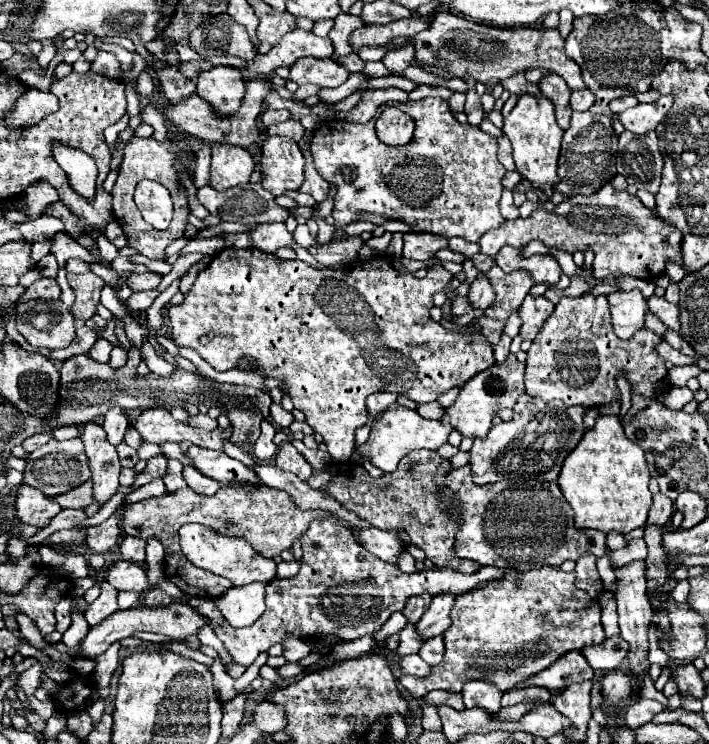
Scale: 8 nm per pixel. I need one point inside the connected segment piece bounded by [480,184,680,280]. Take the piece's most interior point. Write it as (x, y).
(626, 239)

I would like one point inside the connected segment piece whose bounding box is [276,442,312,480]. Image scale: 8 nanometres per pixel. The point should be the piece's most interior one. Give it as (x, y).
(288, 458)

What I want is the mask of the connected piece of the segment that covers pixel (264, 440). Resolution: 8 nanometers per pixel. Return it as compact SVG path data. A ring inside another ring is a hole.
M264 420L262 422L262 434L260 438L256 440L254 444L254 454L260 458L260 460L268 460L276 454L276 444L274 444L274 434L276 434L276 428L272 426L272 422Z

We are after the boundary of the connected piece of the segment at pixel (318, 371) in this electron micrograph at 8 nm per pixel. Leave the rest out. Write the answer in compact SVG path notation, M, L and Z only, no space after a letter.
M224 248L222 252L218 252L212 262L198 274L194 286L190 288L190 292L184 296L184 302L182 304L176 304L168 310L168 322L170 322L170 338L176 340L176 344L180 346L190 346L194 348L212 368L224 372L224 370L232 370L232 368L238 368L240 360L242 358L252 358L256 362L256 368L252 368L254 374L258 376L272 376L272 378L280 378L282 380L282 394L288 394L290 400L294 402L294 408L302 410L306 414L306 422L318 432L322 434L326 446L328 446L328 454L332 456L334 462L346 462L352 454L352 450L355 449L355 432L356 428L364 426L366 424L366 398L374 392L396 392L396 394L402 394L402 396L408 396L410 400L422 404L422 402L432 402L436 400L440 394L448 392L450 388L454 386L462 386L466 384L472 376L476 376L478 372L490 368L494 364L494 354L492 354L492 344L484 338L484 334L480 332L480 328L476 326L476 320L468 324L468 330L466 332L454 332L454 330L446 330L440 322L434 322L430 318L430 308L434 306L432 304L432 298L434 294L438 292L444 292L446 298L454 298L456 296L456 290L448 290L450 282L452 282L452 274L444 268L444 266L432 266L426 274L426 278L416 278L414 274L408 274L408 272L400 272L392 266L390 258L384 254L378 254L378 258L372 258L372 260L362 260L358 258L356 264L348 266L348 268L342 268L342 270L336 270L336 268L314 268L298 258L294 260L284 260L284 258L278 258L274 254L268 254L268 252L262 252L258 248L242 248L242 250L236 250L236 248Z

